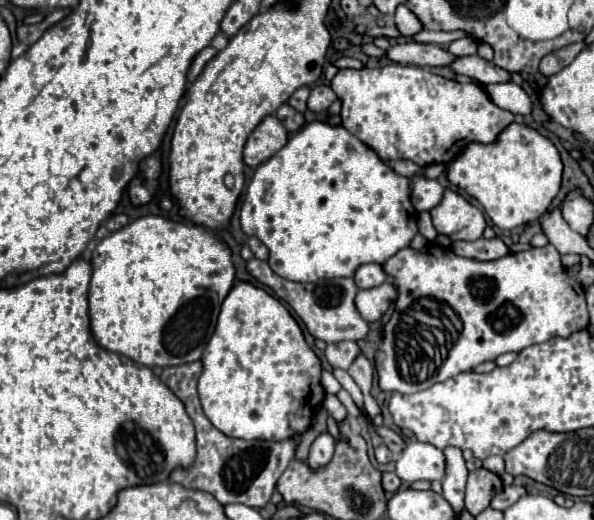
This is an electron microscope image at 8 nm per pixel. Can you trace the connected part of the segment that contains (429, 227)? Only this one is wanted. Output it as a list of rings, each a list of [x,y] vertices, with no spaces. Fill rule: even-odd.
[[[423,211],[423,213],[419,215],[417,225],[419,225],[419,233],[421,233],[427,241],[435,241],[435,237],[437,237],[437,229],[433,227],[431,213],[429,213],[429,211]]]

